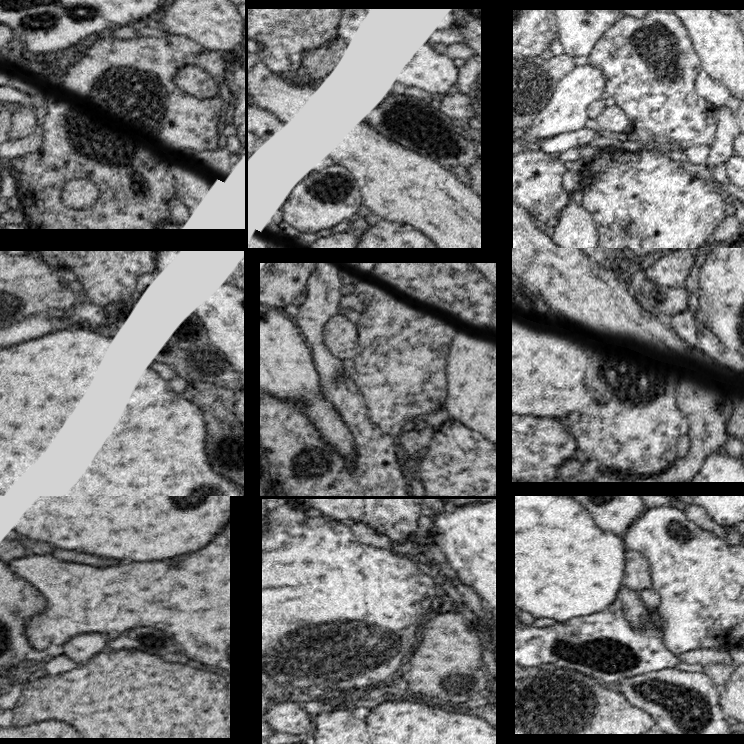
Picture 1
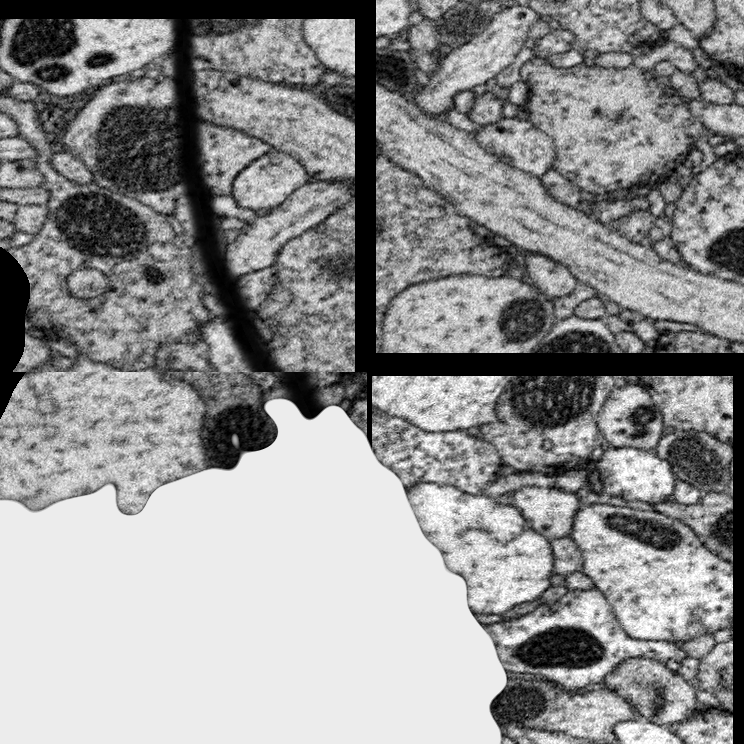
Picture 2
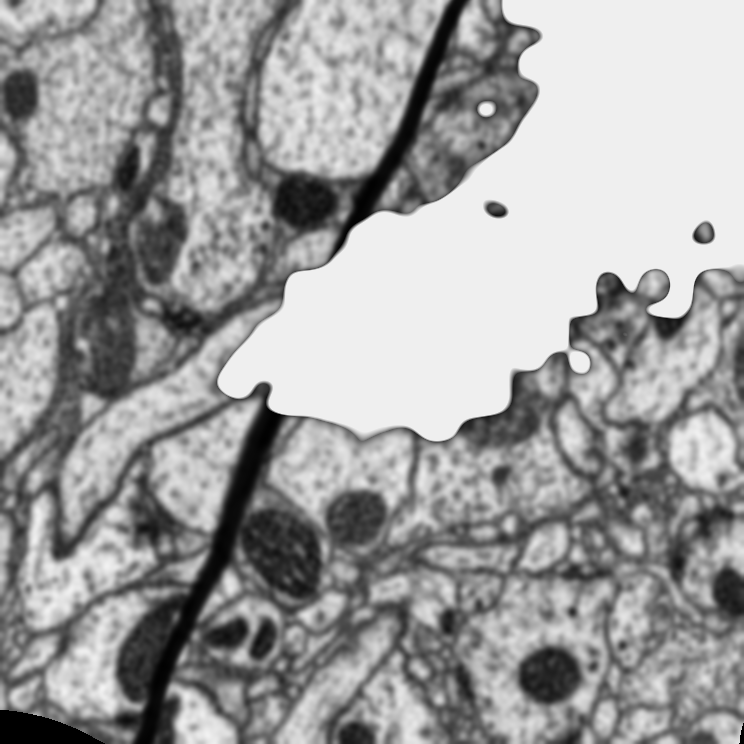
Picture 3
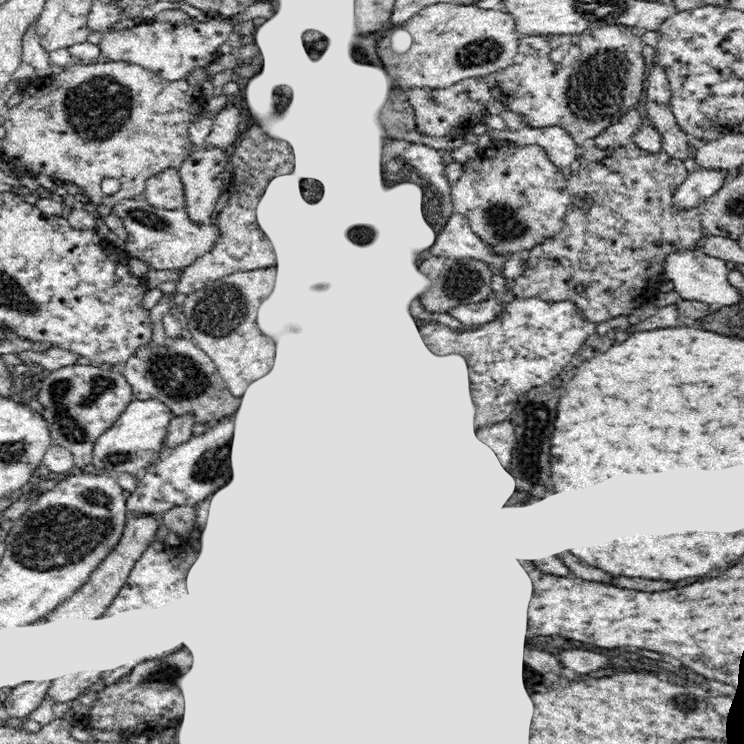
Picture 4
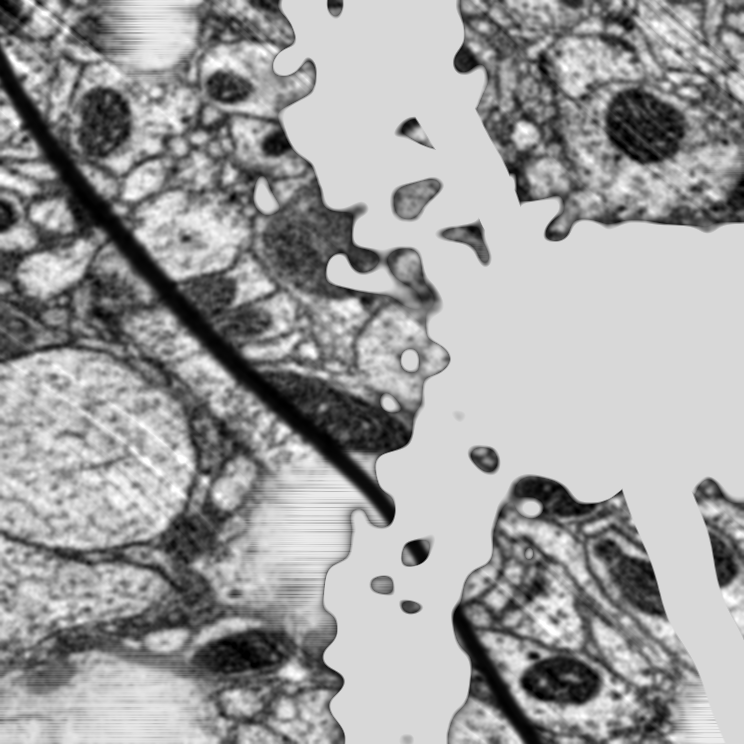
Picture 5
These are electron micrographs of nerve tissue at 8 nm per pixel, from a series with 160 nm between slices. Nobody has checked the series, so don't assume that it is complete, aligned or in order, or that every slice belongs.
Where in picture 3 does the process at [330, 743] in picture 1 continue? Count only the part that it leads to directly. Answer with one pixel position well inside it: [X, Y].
[52, 269]

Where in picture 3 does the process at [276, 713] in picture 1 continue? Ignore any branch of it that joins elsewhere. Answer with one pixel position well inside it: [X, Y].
[81, 215]

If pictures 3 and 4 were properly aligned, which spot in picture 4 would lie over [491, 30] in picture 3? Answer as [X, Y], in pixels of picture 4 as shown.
[720, 279]

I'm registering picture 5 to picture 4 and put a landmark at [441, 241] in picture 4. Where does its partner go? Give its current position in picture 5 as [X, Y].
[270, 281]

